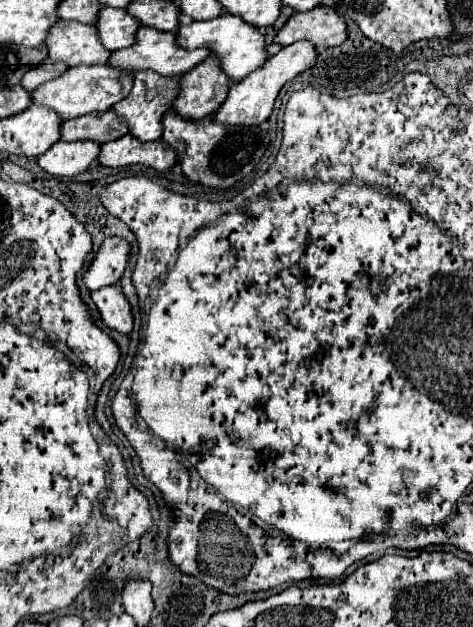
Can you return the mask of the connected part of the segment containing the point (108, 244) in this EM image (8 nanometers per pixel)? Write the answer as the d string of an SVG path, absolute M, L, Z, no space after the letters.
M110 236L102 242L96 252L90 268L84 272L82 280L88 290L98 290L104 286L112 286L120 280L126 262L128 262L128 242L118 236Z

